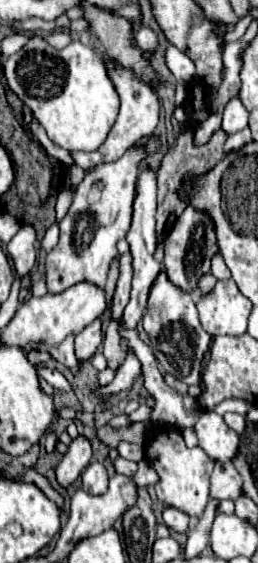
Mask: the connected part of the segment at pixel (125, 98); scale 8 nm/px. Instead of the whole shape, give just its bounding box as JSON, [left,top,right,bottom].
[70,58,160,170]

